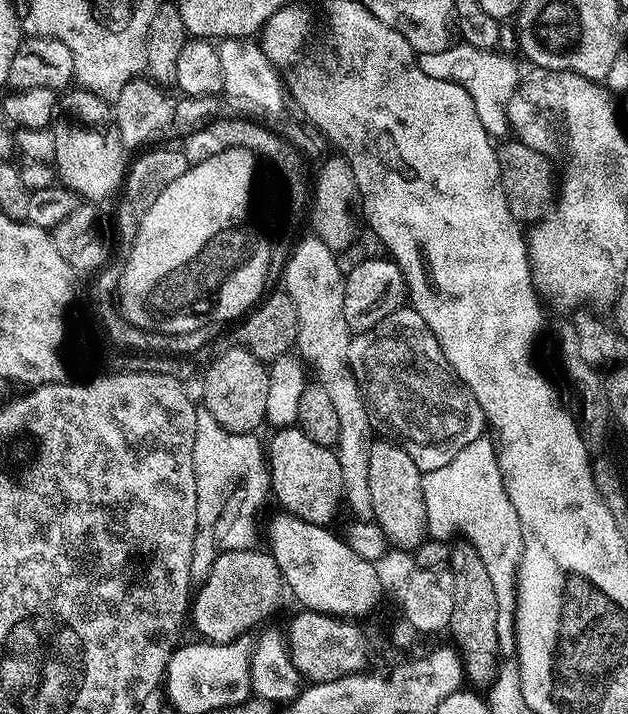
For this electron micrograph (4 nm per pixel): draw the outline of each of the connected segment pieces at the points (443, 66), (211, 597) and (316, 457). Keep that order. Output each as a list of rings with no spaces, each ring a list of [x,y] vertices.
[[[456,42],[434,54],[422,56],[422,67],[429,78],[442,78],[446,82],[461,84],[466,94],[470,94],[474,110],[478,110],[478,118],[482,118],[482,126],[486,126],[488,135],[493,138],[499,138],[504,128],[506,132],[506,109],[522,79],[522,68],[510,57],[499,56],[498,53],[496,50]]]
[[[255,547],[234,550],[233,552],[221,552],[212,563],[199,587],[195,589],[190,600],[190,624],[201,632],[205,641],[214,644],[231,644],[233,640],[247,637],[251,628],[259,629],[264,619],[280,604],[280,591],[285,591],[284,577],[281,576],[278,566],[274,562],[272,553],[267,550],[256,552]]]
[[[284,426],[272,436],[272,441],[266,444],[266,459],[270,473],[270,492],[278,503],[282,504],[287,513],[295,519],[304,520],[307,524],[319,524],[321,526],[331,525],[336,511],[344,500],[344,487],[342,486],[342,466],[338,466],[338,458],[333,449],[326,446],[318,446],[314,438],[310,438],[304,429],[299,426]]]

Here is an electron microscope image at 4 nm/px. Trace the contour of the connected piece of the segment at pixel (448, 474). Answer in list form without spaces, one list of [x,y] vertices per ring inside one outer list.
[[[477,435],[470,446],[458,450],[446,466],[423,473],[426,532],[433,540],[451,541],[457,535],[456,527],[460,527],[468,542],[476,547],[478,554],[482,554],[482,562],[486,562],[486,570],[494,585],[494,594],[498,594],[496,651],[501,657],[512,658],[516,655],[518,573],[524,553],[522,522],[518,520],[518,510],[506,492],[497,445],[483,435]]]

